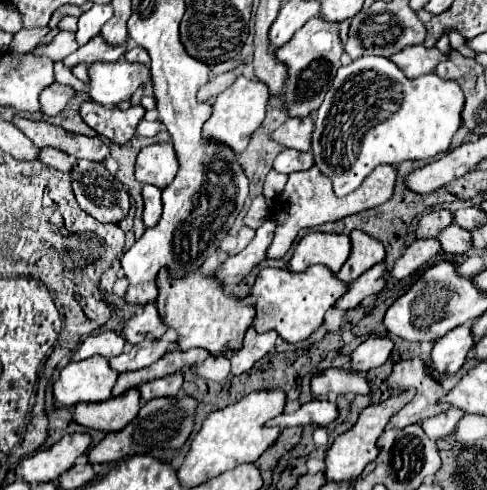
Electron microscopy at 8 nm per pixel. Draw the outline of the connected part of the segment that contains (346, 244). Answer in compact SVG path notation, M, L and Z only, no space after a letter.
M307 232L295 246L287 268L291 272L299 272L299 270L307 270L307 266L323 264L329 270L339 272L349 252L351 252L351 242L349 236L345 234Z

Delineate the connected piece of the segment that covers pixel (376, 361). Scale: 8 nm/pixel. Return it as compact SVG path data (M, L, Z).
M367 338L359 344L359 348L351 354L351 368L357 372L367 372L385 364L393 350L391 338Z

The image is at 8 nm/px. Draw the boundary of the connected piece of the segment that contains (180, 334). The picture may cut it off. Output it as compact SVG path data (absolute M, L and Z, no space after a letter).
M195 272L181 280L171 280L169 274L159 274L159 298L157 310L167 328L177 332L177 348L203 348L211 356L227 356L241 348L243 334L251 326L251 318L255 310L251 304L243 304L241 300L225 294L225 290L213 280L213 276L203 276Z

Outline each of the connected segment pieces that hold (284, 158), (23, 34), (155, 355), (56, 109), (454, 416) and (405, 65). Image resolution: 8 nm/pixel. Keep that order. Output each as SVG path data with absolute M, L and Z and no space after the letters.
M281 150L273 160L273 170L281 174L293 174L311 168L311 152L297 152L297 150Z
M21 28L21 30L13 36L13 42L11 42L11 48L9 48L9 50L11 50L13 54L27 52L27 50L35 48L47 32L49 32L49 28L31 28L31 30Z
M143 342L139 346L131 346L127 348L123 354L115 356L109 360L111 368L119 374L123 372L133 372L133 370L141 370L145 366L151 366L155 360L159 360L165 350L167 350L169 342L157 342L153 346L153 342Z
M51 84L47 90L43 90L41 94L41 112L47 116L57 116L69 102L69 98L73 96L75 90L71 90L69 86L61 86L61 84Z
M449 408L447 412L439 414L439 416L433 416L433 418L427 418L421 422L425 434L431 438L431 440L439 440L439 438L445 438L449 434L453 434L457 422L463 418L463 410L459 408Z
M405 46L403 50L389 56L391 62L395 62L407 78L423 76L435 70L435 66L443 60L443 54L439 54L437 48L425 50L425 46Z

